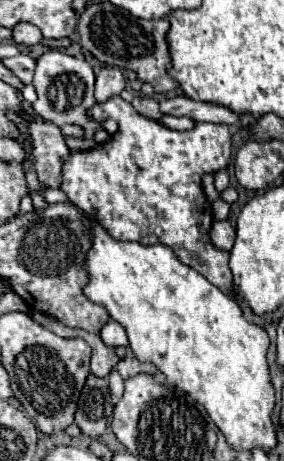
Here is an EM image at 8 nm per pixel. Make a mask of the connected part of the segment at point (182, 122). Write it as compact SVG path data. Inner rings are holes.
M165 115L161 119L161 123L169 129L177 129L177 131L189 131L195 125L189 117L171 117L171 115Z

